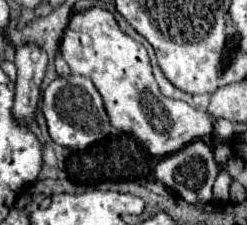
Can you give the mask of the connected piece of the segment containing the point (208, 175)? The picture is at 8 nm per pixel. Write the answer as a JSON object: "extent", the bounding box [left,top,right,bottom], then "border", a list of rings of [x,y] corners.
{"extent":[155,140,217,204],"border":[[[195,140],[191,144],[187,144],[185,148],[181,148],[179,152],[173,152],[165,158],[159,160],[159,164],[155,166],[155,176],[167,186],[171,188],[175,194],[179,194],[185,202],[191,204],[199,204],[199,202],[211,202],[211,188],[217,176],[217,162],[213,158],[213,150],[205,140]]]}

